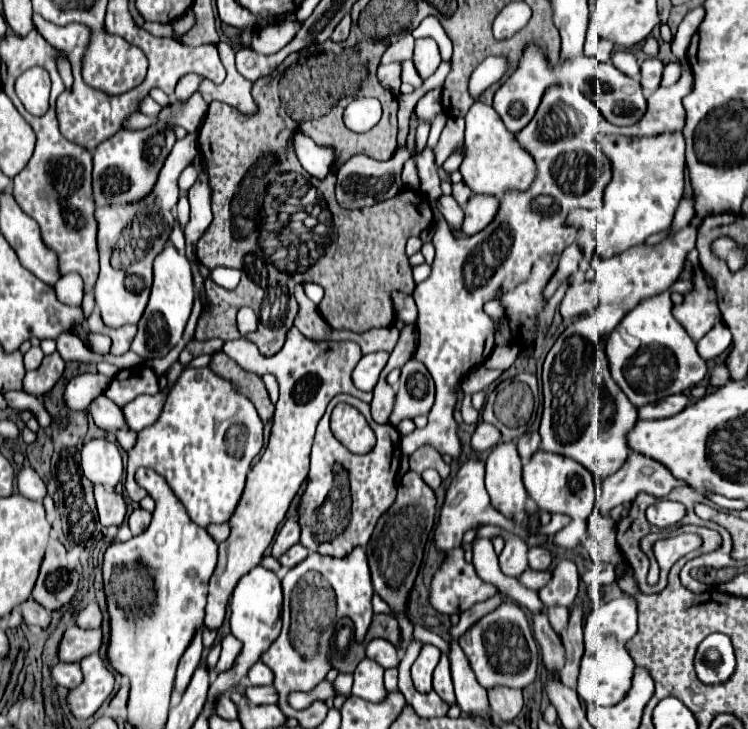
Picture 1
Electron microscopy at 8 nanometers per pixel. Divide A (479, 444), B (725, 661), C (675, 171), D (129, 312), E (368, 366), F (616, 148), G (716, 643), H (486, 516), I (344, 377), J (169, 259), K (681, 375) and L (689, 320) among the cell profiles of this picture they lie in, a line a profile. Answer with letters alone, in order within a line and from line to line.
A
B G
C F
D
E
H
I
J
K
L

